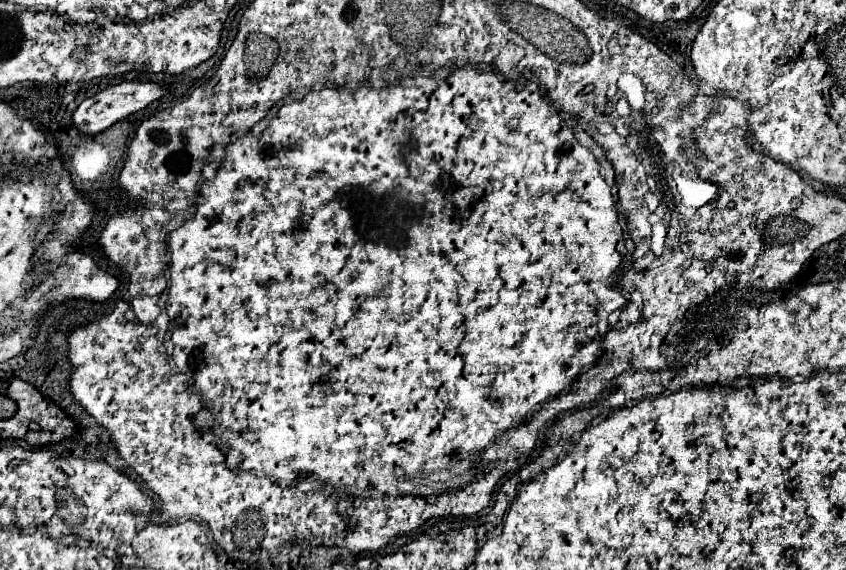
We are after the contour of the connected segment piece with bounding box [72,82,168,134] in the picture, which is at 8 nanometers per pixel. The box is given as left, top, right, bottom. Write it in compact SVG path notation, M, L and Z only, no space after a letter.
M120 82L116 86L110 86L98 94L94 94L92 98L84 100L78 110L74 112L72 120L74 120L74 126L82 132L82 134L98 134L106 128L110 128L112 124L124 120L126 116L146 108L148 104L160 100L168 90L156 82Z

